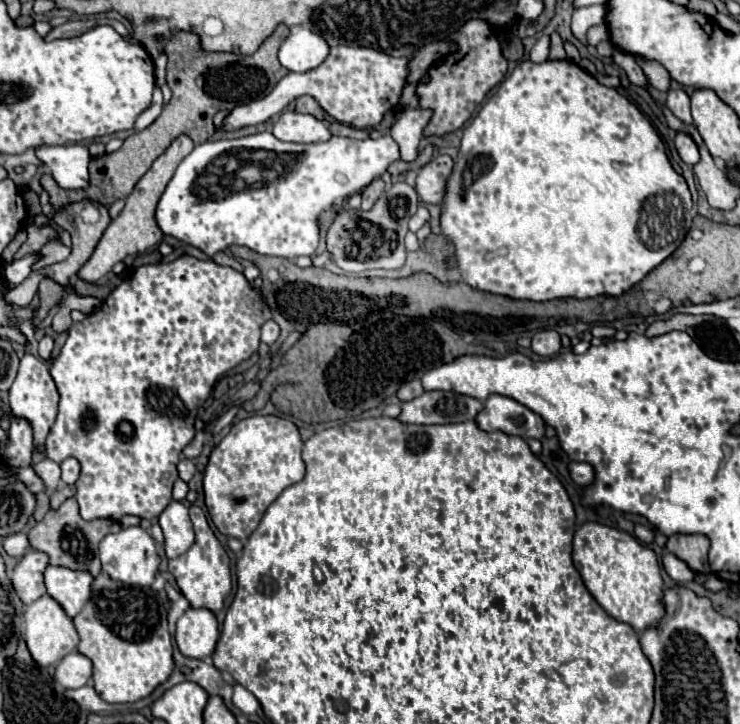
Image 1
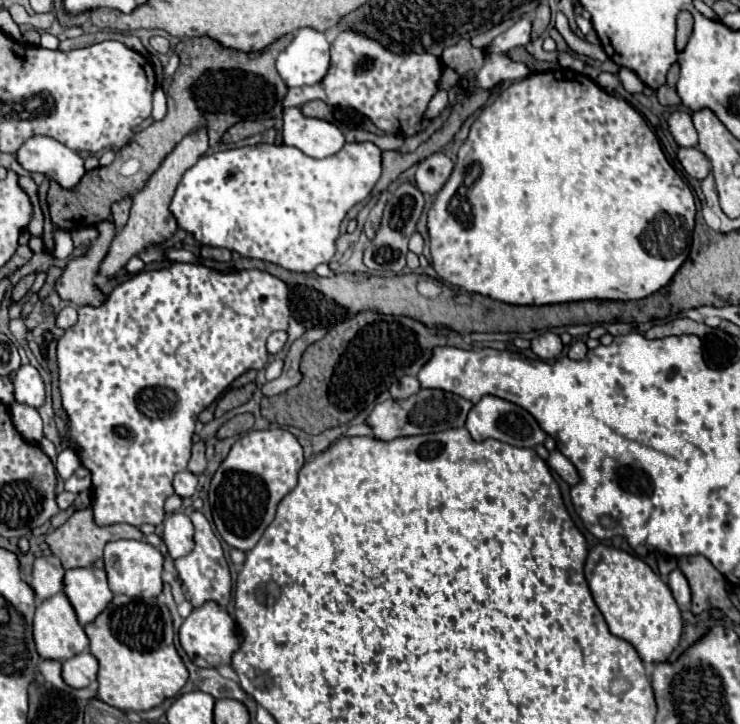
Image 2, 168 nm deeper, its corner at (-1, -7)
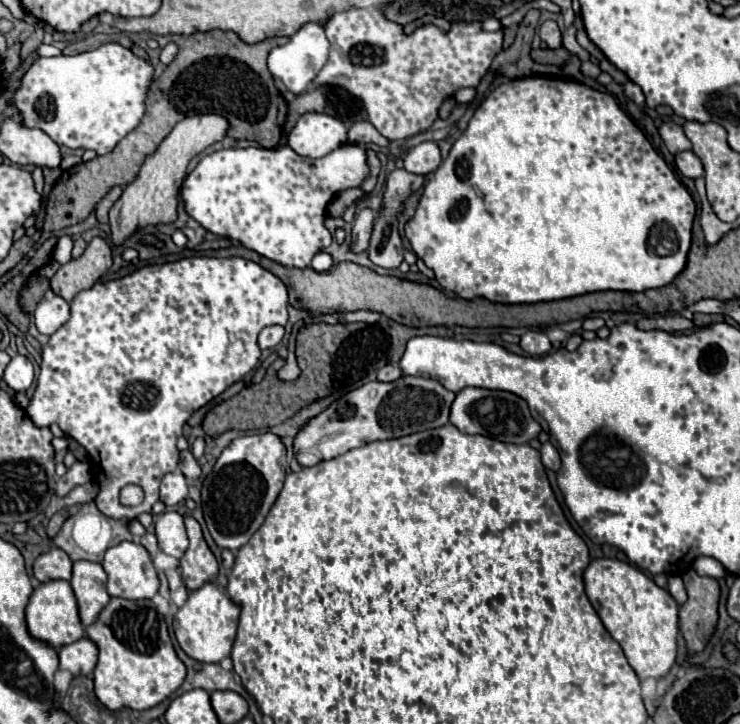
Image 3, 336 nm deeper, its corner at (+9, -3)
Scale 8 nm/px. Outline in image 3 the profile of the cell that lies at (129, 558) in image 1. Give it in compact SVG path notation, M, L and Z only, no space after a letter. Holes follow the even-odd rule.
M121 541L109 547L101 565L109 575L107 591L111 597L151 599L159 589L159 577L151 555L141 543Z

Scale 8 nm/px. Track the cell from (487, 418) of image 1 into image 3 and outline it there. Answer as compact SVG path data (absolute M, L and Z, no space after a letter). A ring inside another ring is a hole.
M465 387L457 393L451 405L451 423L467 435L485 435L503 443L529 443L541 431L539 423L531 417L527 403L507 391L491 391L491 389L477 389Z

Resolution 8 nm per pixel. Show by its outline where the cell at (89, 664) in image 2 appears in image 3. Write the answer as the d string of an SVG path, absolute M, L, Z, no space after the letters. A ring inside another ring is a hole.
M87 637L71 645L63 645L59 649L59 669L69 671L73 677L91 675L95 669L95 663L97 663L97 647Z

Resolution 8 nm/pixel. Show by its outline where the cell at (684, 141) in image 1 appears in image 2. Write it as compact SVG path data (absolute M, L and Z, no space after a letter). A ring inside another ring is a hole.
M681 147L679 153L677 153L677 157L679 157L683 169L685 169L691 177L695 177L695 179L699 179L699 181L705 179L705 177L709 175L709 171L711 171L711 163L707 161L707 157L705 157L703 153L699 153L697 147L689 147L689 149Z

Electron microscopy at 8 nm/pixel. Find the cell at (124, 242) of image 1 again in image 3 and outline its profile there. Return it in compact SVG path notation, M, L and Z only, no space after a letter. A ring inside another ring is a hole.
M193 115L173 127L173 131L161 141L157 151L145 159L137 179L123 189L121 197L111 207L109 225L113 245L121 247L141 227L173 223L177 219L177 189L187 173L189 161L215 141L221 141L227 129L229 123L221 115Z

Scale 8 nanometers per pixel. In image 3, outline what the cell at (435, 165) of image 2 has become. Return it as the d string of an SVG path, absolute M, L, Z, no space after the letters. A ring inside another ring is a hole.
M433 141L419 143L405 155L405 169L415 175L429 175L441 165L439 147Z

